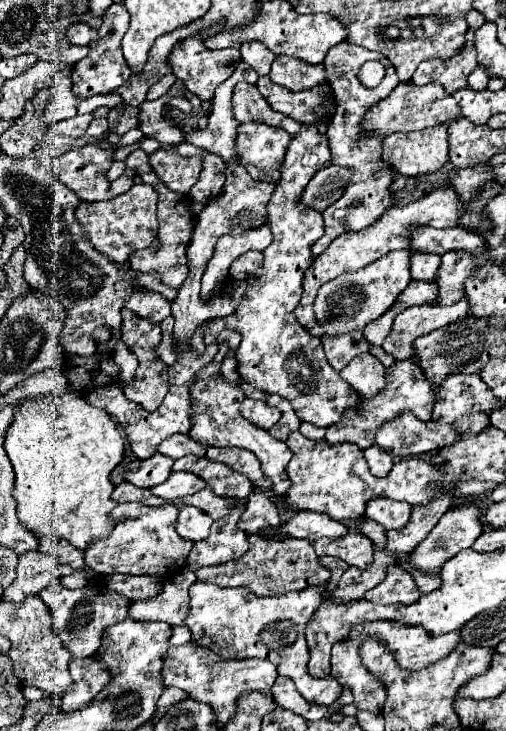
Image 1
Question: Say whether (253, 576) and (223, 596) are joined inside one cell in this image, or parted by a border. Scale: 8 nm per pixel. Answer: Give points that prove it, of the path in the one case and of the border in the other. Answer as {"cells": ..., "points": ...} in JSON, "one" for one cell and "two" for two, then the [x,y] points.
{"cells":"two","points":[[197,580],[219,586],[244,586],[256,593],[257,596],[260,595],[260,597],[284,595],[284,593],[289,593],[290,591]]}

